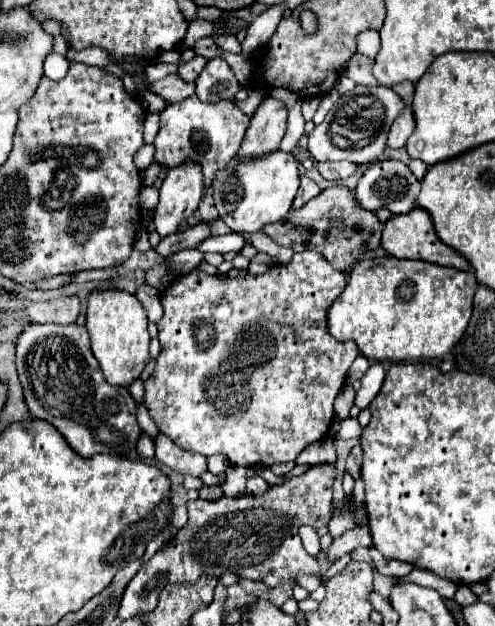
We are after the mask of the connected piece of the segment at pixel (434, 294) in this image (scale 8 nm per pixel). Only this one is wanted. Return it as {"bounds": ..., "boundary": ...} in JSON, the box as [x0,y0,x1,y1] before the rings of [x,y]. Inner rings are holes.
{"bounds":[328,257,476,361],"boundary":[[[396,257],[364,259],[354,265],[346,289],[330,305],[328,331],[336,339],[356,341],[360,353],[370,361],[436,359],[446,355],[464,335],[476,287],[472,271]]]}

